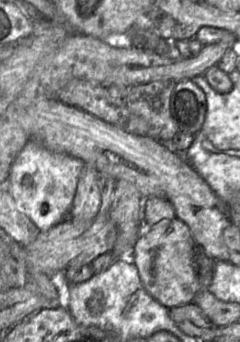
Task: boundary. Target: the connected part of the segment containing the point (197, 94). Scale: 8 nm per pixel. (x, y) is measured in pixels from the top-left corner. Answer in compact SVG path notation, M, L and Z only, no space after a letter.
M192 80L178 82L170 99L170 111L179 132L196 135L207 112L204 91Z

